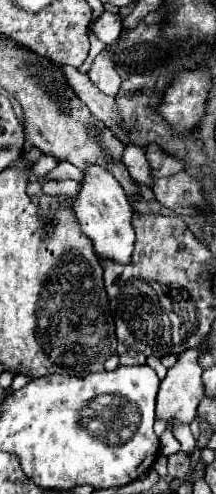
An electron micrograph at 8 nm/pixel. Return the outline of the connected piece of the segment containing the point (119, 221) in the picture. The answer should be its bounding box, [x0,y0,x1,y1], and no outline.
[70,164,134,264]

